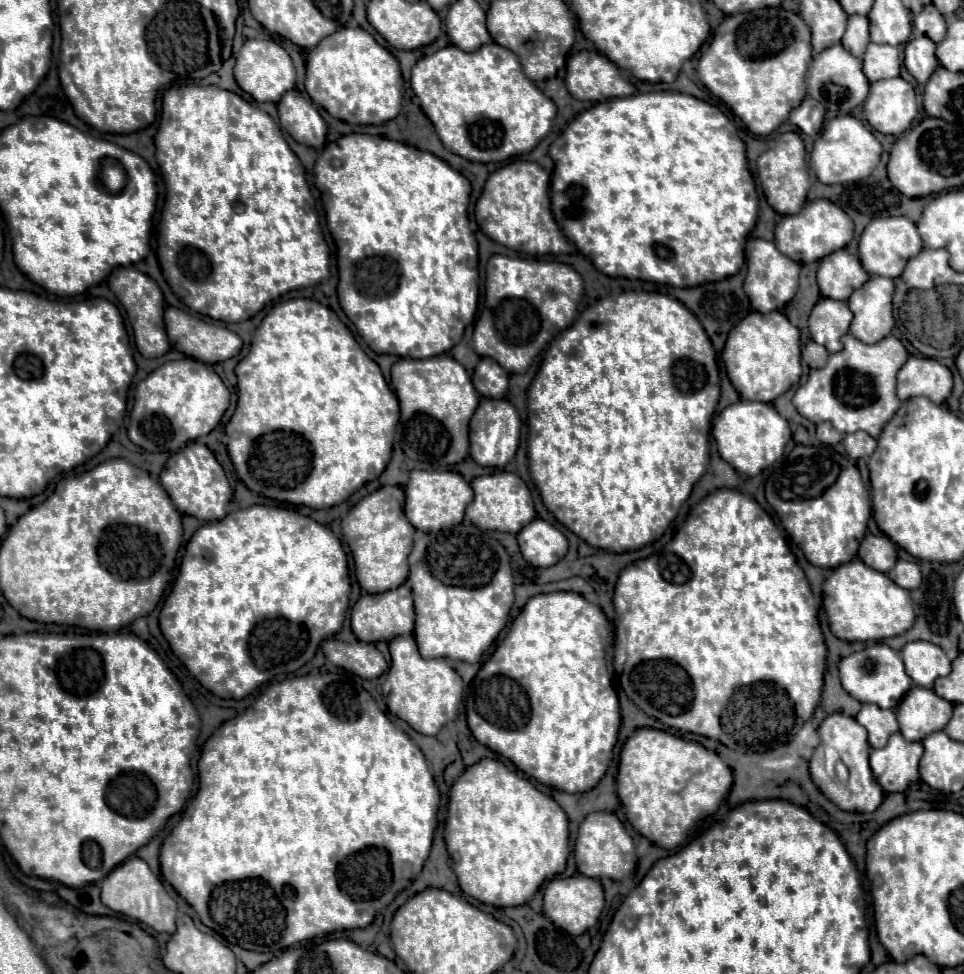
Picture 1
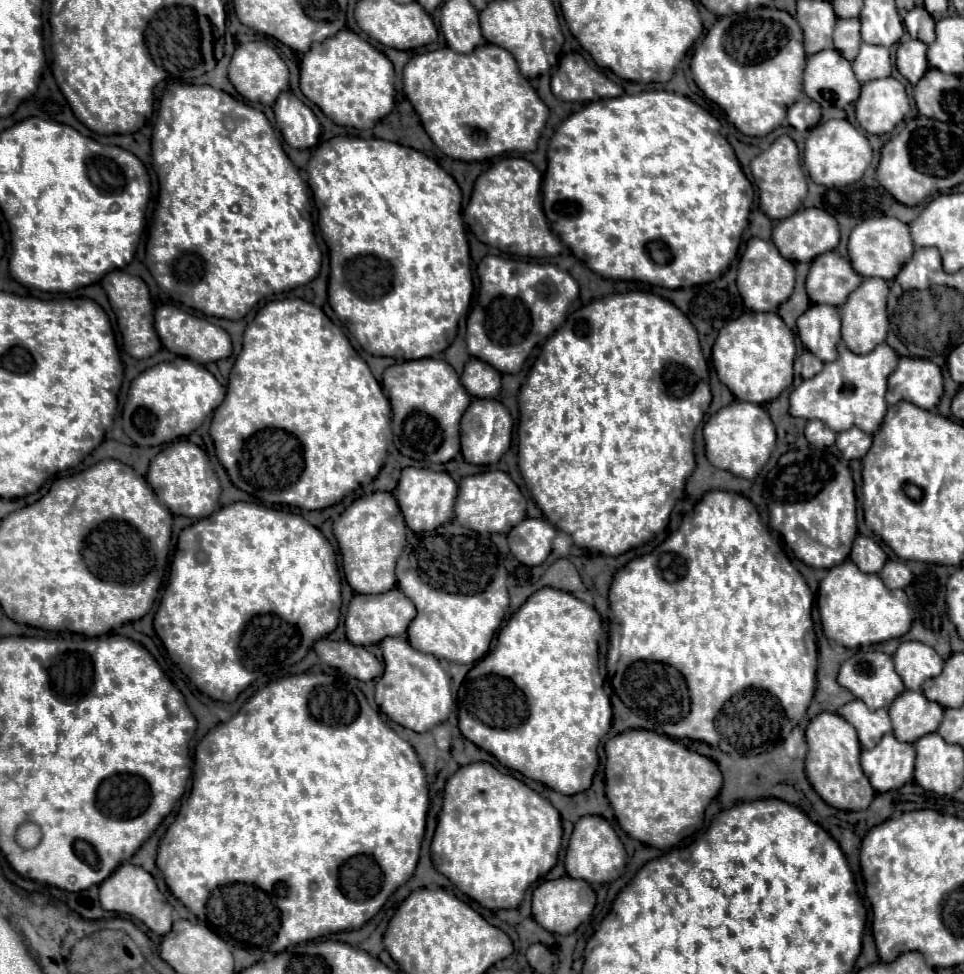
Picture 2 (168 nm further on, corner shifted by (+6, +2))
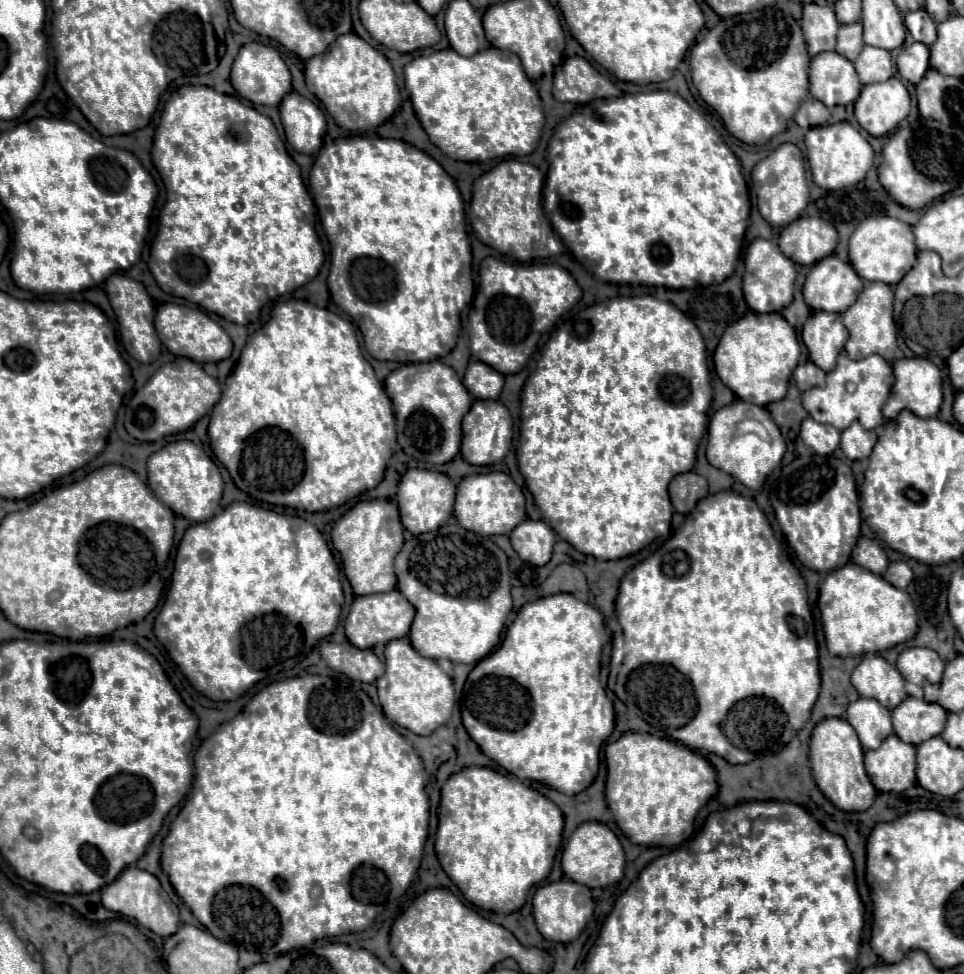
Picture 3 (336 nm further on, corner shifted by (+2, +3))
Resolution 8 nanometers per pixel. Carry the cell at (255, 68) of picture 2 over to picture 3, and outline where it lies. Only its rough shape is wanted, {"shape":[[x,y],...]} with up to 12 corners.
{"shape":[[241,47],[231,69],[235,91],[275,107],[291,73],[273,47]]}

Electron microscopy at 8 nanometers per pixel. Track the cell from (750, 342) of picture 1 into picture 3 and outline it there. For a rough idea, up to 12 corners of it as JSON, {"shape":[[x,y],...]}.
{"shape":[[747,313],[715,349],[719,379],[767,407],[799,361],[779,313]]}

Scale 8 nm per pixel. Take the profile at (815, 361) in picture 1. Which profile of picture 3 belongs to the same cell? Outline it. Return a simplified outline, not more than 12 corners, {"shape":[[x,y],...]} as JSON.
{"shape":[[807,361],[793,373],[799,391],[825,385],[825,371]]}

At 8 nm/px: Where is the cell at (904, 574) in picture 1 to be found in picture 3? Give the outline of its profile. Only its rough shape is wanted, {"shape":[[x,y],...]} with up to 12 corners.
{"shape":[[895,561],[883,575],[897,589],[905,589],[913,571],[905,561]]}

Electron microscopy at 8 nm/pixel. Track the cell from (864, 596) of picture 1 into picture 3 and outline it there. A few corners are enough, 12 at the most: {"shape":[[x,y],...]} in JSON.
{"shape":[[855,563],[819,589],[827,649],[885,651],[917,633],[909,593]]}

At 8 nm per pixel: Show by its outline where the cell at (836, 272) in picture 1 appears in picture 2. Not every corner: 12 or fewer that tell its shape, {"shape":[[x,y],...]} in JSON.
{"shape":[[837,252],[811,262],[807,294],[841,306],[861,276]]}

